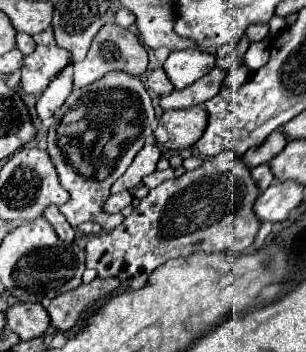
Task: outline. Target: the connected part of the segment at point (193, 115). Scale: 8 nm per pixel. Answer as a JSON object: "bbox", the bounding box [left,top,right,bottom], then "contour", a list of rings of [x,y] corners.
{"bbox":[155,105,207,149],"contour":[[[199,105],[191,109],[165,111],[155,129],[155,141],[165,149],[189,149],[197,143],[207,127],[207,111]]]}

